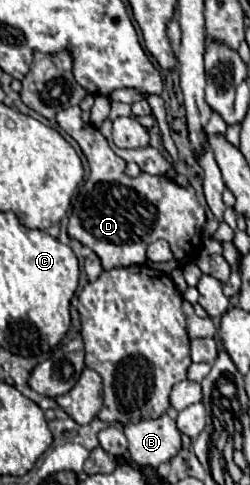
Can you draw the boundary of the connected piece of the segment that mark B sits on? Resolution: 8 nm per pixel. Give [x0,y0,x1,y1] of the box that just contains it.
[125,414,181,468]

